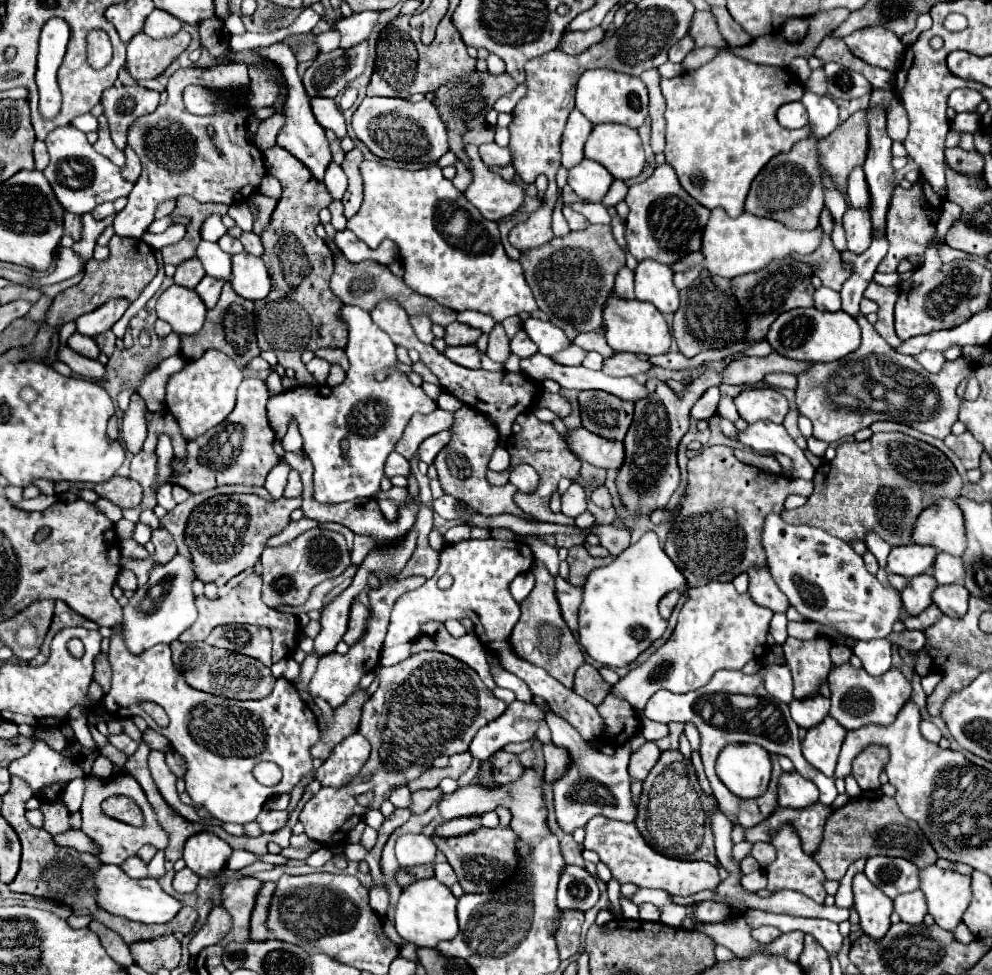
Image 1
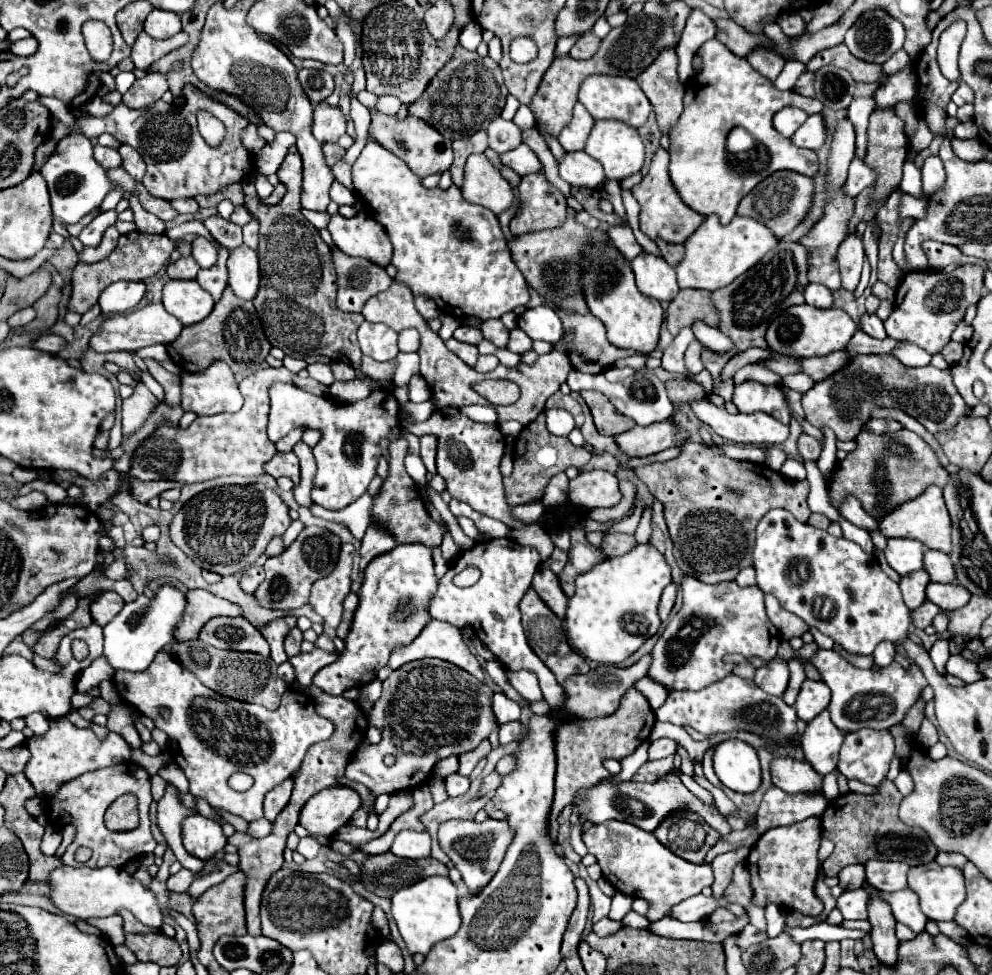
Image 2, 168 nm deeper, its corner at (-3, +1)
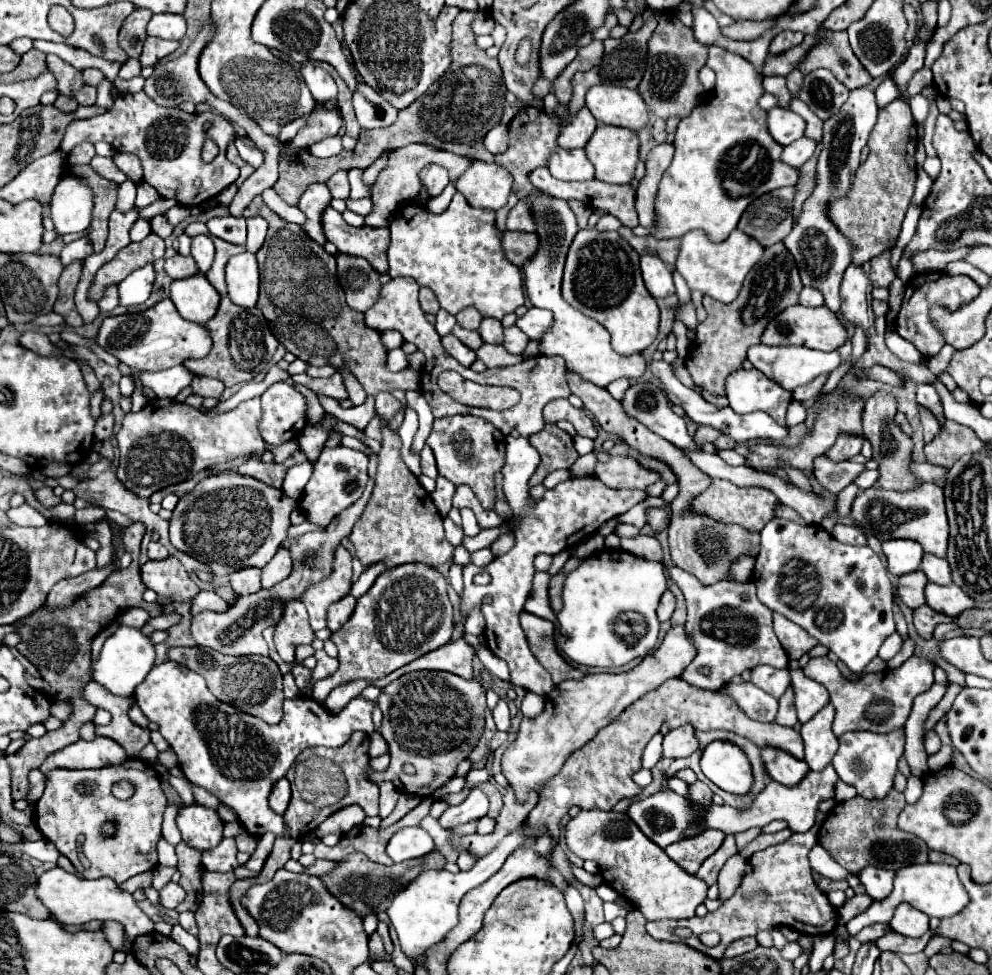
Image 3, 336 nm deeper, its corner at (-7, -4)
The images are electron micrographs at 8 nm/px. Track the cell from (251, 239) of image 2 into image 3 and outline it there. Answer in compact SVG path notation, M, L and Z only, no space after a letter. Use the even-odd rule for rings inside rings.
M251 217L247 219L247 251L257 253L265 241L267 235L267 221L263 217Z

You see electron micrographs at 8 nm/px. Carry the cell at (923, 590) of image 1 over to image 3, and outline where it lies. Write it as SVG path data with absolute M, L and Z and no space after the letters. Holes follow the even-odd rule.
M913 571L911 575L899 577L897 595L909 609L917 609L925 603L925 595L923 595L925 585L927 585L927 577L923 575L923 571Z

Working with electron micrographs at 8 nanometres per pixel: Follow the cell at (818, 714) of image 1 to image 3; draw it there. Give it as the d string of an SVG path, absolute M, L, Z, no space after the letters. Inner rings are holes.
M801 669L791 671L791 685L795 689L795 707L801 723L809 721L819 709L823 709L823 705L829 703L829 691L821 683L805 677Z

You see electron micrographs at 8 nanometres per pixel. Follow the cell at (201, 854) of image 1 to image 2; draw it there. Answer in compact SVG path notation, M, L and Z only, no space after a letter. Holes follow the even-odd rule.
M191 814L183 818L181 836L185 850L201 860L209 860L227 844L221 826L215 820L205 818L201 814Z

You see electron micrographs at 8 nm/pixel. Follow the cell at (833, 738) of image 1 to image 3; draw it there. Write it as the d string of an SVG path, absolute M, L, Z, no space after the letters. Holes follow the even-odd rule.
M829 703L801 727L801 737L805 743L805 763L813 771L821 771L823 767L827 767L839 747L837 735L831 729L833 715L835 709Z

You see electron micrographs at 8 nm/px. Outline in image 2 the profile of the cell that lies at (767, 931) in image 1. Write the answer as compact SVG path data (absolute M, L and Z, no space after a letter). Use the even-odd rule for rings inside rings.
M747 924L747 926L743 928L743 932L737 936L737 946L739 946L741 950L745 950L745 948L749 948L751 944L759 944L759 942L763 942L765 938L767 938L765 932L759 932L755 926Z

